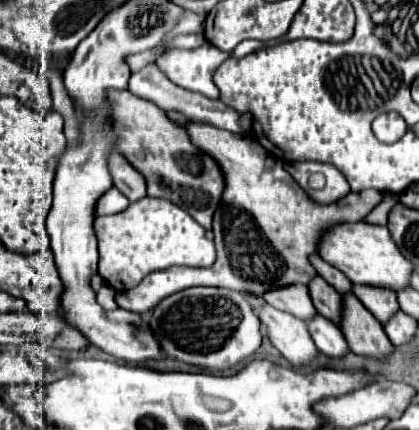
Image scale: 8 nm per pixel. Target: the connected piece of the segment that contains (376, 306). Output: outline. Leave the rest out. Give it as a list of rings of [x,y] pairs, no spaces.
[[[355,286],[353,294],[361,300],[361,304],[381,322],[387,324],[389,318],[399,312],[397,294],[393,290],[373,290],[373,286]]]

